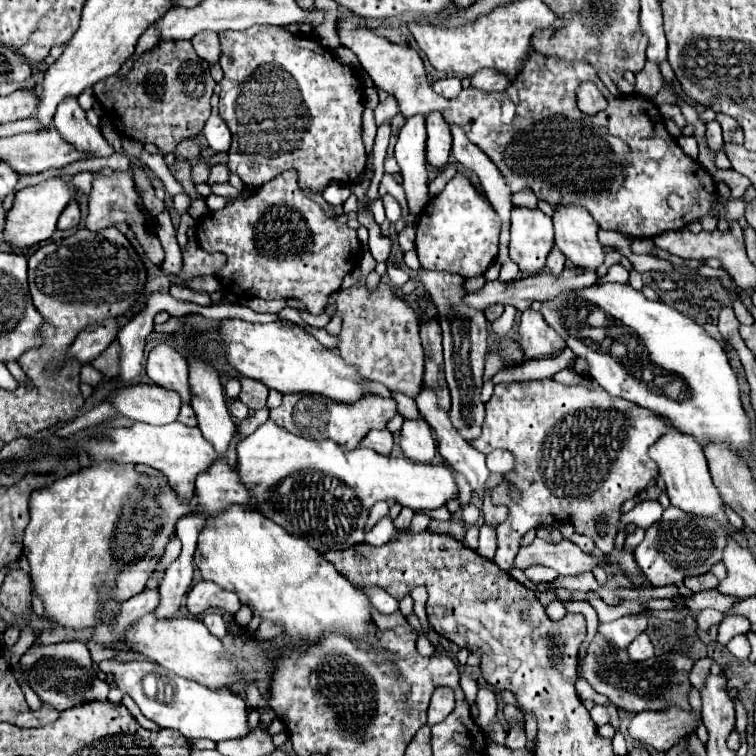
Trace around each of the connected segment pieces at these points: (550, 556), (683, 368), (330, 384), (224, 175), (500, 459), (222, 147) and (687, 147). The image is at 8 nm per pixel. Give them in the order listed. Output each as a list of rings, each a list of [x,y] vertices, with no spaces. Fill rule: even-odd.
[[[536,537],[532,545],[520,549],[520,553],[514,559],[514,567],[526,569],[536,563],[552,567],[554,571],[558,571],[558,575],[576,575],[582,571],[592,571],[592,567],[608,561],[582,553],[580,547],[570,539],[562,539],[560,543],[550,545],[544,539]]]
[[[606,283],[600,287],[594,285],[594,287],[562,293],[554,301],[542,303],[542,315],[548,321],[548,325],[554,327],[556,333],[566,341],[566,345],[574,351],[574,355],[586,359],[592,379],[596,379],[598,385],[604,387],[610,395],[624,397],[640,407],[652,409],[668,417],[676,429],[692,435],[702,449],[708,447],[710,443],[726,443],[736,455],[744,459],[752,453],[750,417],[742,407],[738,381],[726,359],[726,353],[722,345],[716,339],[712,339],[690,317],[682,315],[680,311],[676,311],[674,307],[662,301],[648,301],[640,291],[634,291],[630,285],[620,285],[620,283]],[[588,305],[600,307],[606,313],[608,323],[600,327],[590,327],[586,323]],[[676,379],[682,381],[682,393],[678,399],[672,399],[664,393],[664,389]]]
[[[224,319],[220,333],[226,343],[226,357],[230,365],[238,373],[266,383],[270,389],[282,393],[324,395],[336,403],[356,403],[368,395],[362,387],[364,379],[356,367],[346,363],[338,351],[320,345],[294,323],[246,323],[240,319]]]
[[[218,163],[210,169],[210,177],[208,177],[208,185],[214,185],[214,183],[226,183],[228,181],[228,175],[230,175],[230,169],[224,165],[224,163]]]
[[[496,449],[496,451],[492,451],[492,453],[486,455],[486,467],[492,473],[508,475],[508,473],[512,473],[512,467],[514,467],[514,455],[510,451]]]
[[[210,117],[210,119],[208,119],[206,129],[204,129],[204,135],[206,135],[208,145],[210,145],[216,153],[226,153],[228,147],[230,147],[230,143],[232,143],[228,125],[226,125],[220,117]]]
[[[681,134],[678,139],[677,143],[682,147],[682,150],[686,155],[692,157],[692,159],[696,160],[699,154],[698,143],[694,137],[683,137]]]

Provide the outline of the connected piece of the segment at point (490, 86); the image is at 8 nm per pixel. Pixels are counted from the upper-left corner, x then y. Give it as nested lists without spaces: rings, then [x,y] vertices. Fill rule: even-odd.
[[[482,69],[476,75],[470,77],[470,87],[476,87],[480,91],[504,91],[510,81],[506,79],[506,75],[500,75],[494,69]]]

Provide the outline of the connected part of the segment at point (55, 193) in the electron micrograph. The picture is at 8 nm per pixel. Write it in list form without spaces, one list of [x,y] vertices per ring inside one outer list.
[[[48,177],[46,181],[42,181],[38,185],[20,189],[16,193],[12,209],[6,215],[6,225],[4,225],[6,243],[12,247],[32,247],[36,243],[50,239],[56,229],[56,221],[58,221],[60,213],[66,209],[66,205],[72,199],[76,199],[76,191],[62,177]]]

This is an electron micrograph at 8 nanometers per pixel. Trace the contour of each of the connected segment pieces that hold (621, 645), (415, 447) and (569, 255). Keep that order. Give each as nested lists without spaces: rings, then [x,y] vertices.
[[[626,615],[612,623],[600,623],[598,633],[604,635],[604,639],[608,639],[608,643],[612,643],[616,649],[626,649],[638,633],[646,631],[646,625],[648,625],[646,615],[638,615],[638,617]]]
[[[424,419],[404,421],[400,429],[400,449],[412,461],[432,461],[436,455],[436,443],[430,425]]]
[[[560,207],[554,213],[556,247],[576,269],[604,271],[604,247],[596,239],[598,229],[584,207]]]

